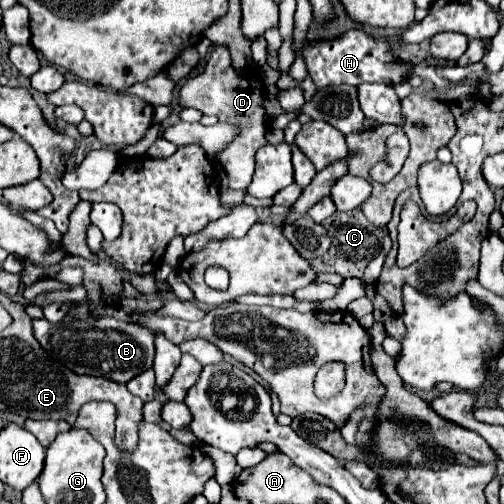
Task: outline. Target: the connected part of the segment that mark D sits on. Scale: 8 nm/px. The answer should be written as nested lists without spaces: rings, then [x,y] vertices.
[[[213,46],[211,56],[207,60],[207,66],[201,74],[195,78],[189,78],[181,90],[179,90],[179,104],[183,108],[195,108],[201,114],[213,114],[219,118],[219,122],[229,122],[239,128],[239,136],[219,152],[217,162],[223,166],[229,178],[229,188],[233,190],[247,190],[253,178],[255,170],[255,152],[267,144],[265,132],[269,130],[269,116],[265,114],[263,100],[265,100],[265,90],[261,82],[249,82],[253,78],[247,78],[247,72],[239,72],[233,66],[231,52],[227,46]]]

